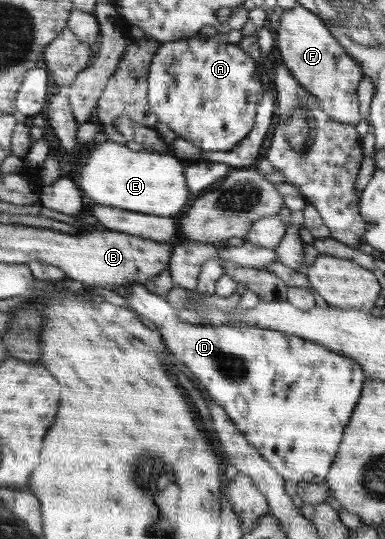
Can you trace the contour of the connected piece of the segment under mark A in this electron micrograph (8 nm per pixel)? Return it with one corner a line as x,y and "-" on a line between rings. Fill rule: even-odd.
222,36
194,37
161,44
147,74
147,101
158,120
167,124
178,137
191,141
205,151
228,151
247,137
263,95
261,72
255,59
238,44
229,44

